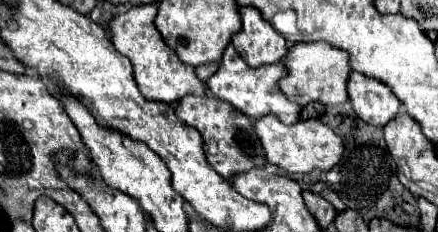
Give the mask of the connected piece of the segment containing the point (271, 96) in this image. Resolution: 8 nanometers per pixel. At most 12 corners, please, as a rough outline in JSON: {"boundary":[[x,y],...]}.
{"boundary":[[229,44],[211,94],[253,120],[299,122],[301,106],[279,90],[283,62],[249,68]]}

